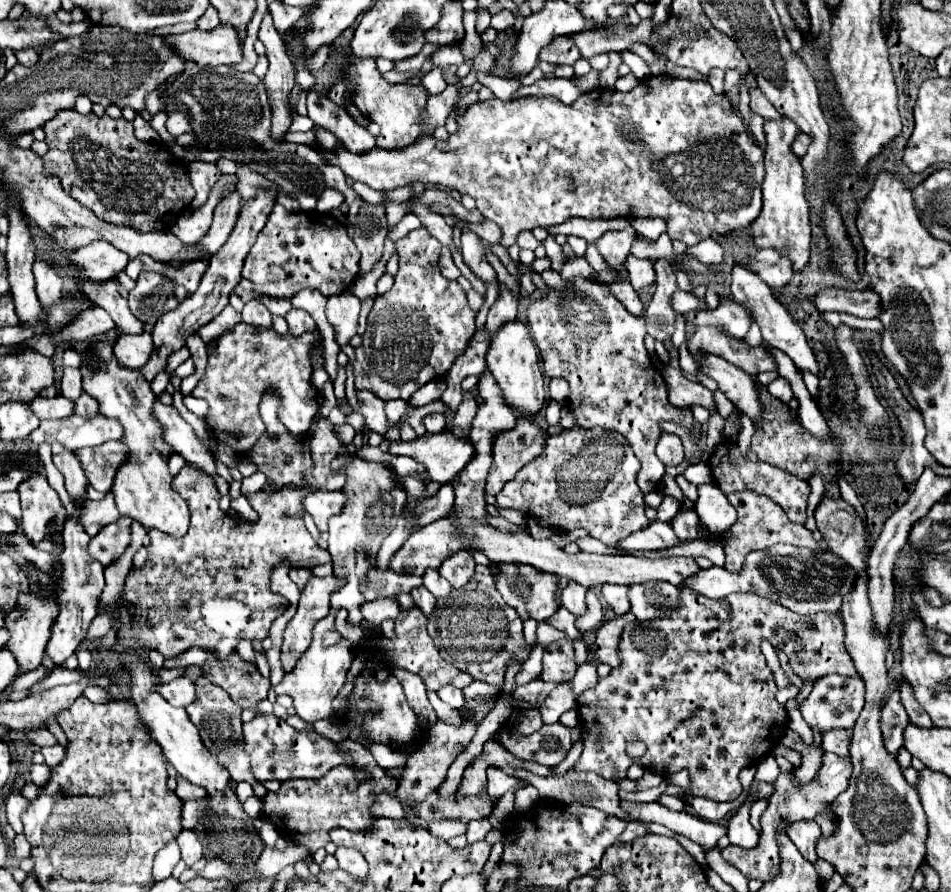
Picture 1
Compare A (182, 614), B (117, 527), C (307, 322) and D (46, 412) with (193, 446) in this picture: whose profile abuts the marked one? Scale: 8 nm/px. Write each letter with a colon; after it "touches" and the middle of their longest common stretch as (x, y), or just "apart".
A: touches (204, 471)
B: apart
C: apart
D: apart

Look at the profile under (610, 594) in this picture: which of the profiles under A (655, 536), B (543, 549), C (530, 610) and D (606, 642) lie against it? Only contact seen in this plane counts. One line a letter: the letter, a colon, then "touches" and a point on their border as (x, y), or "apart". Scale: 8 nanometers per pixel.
A: apart
B: touches (615, 583)
C: apart
D: touches (621, 614)

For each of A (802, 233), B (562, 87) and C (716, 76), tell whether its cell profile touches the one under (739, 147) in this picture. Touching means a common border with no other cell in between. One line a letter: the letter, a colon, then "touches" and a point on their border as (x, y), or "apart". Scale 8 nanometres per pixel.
A: touches (761, 188)
B: touches (548, 96)
C: touches (712, 88)

